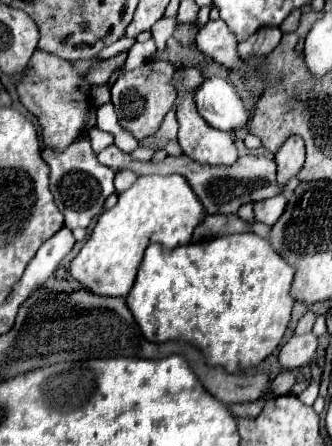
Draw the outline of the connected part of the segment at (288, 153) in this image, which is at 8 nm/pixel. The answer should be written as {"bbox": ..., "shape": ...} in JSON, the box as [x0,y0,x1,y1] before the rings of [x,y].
{"bbox":[274,137,304,193],"shape":[[[288,137],[288,141],[280,147],[280,151],[274,155],[278,169],[276,169],[276,181],[280,185],[280,193],[284,193],[284,185],[298,175],[298,171],[304,165],[304,141],[302,137]]]}

